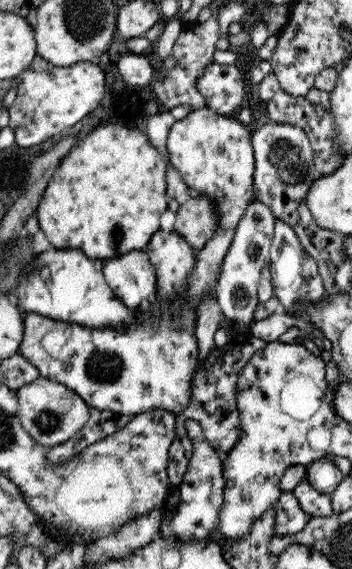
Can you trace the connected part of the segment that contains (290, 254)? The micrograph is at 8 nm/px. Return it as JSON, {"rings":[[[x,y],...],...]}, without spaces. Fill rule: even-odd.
{"rings":[[[279,217],[275,219],[269,264],[272,284],[274,285],[274,296],[286,307],[287,313],[293,313],[293,305],[295,305],[293,301],[295,299],[302,301],[303,305],[307,305],[309,301],[319,301],[319,299],[327,297],[328,291],[323,286],[317,262],[301,245],[293,227]]]}

